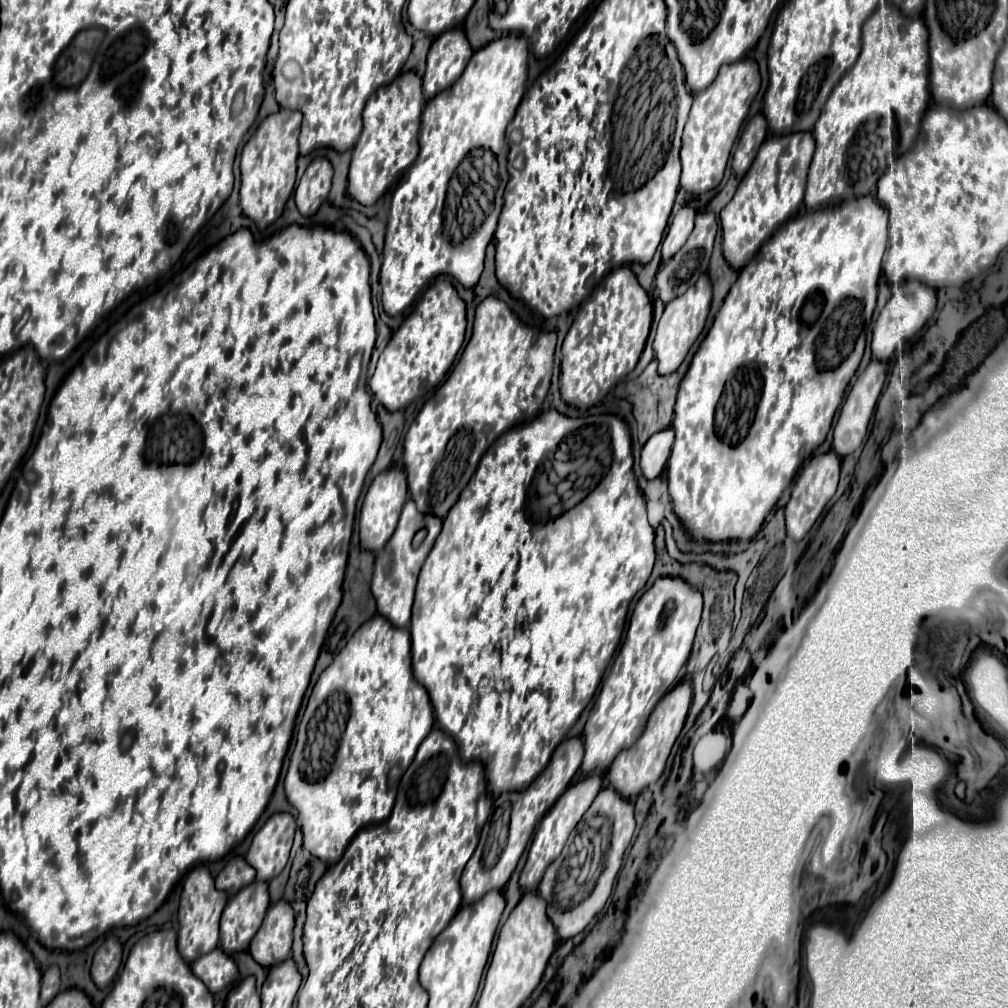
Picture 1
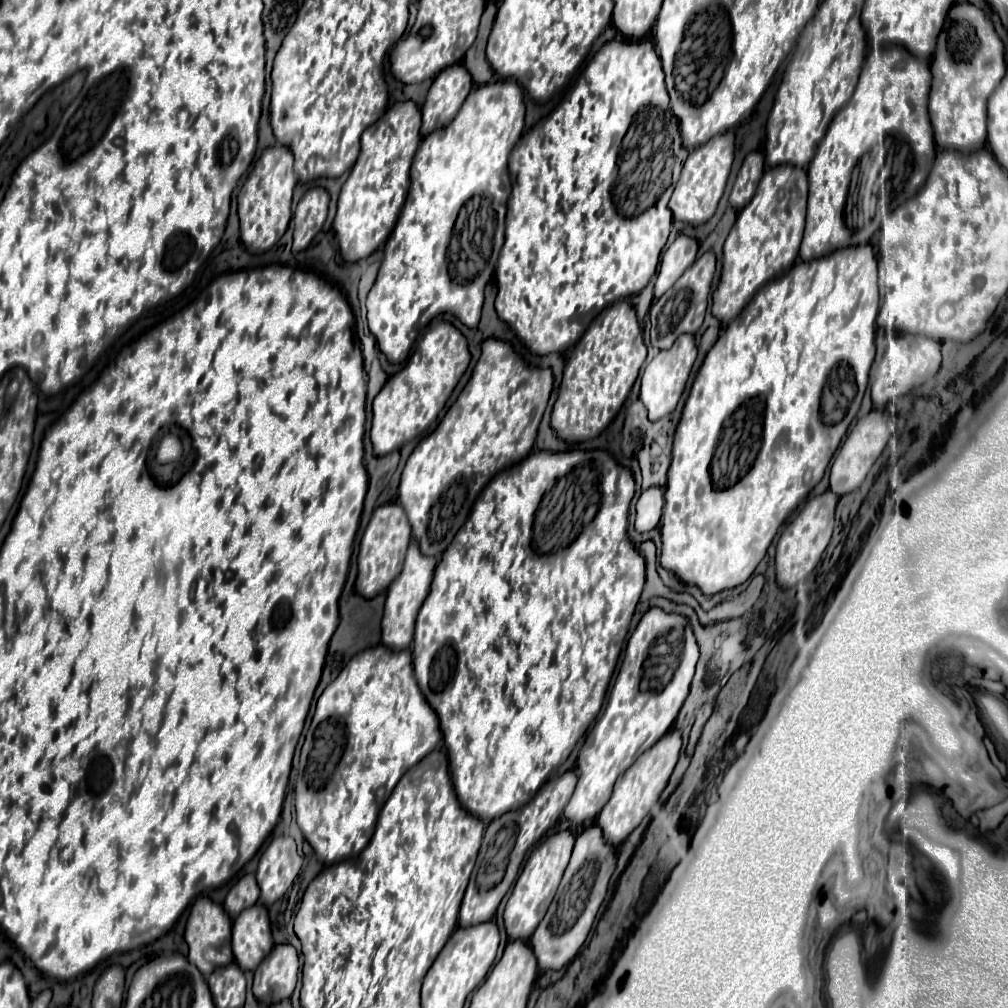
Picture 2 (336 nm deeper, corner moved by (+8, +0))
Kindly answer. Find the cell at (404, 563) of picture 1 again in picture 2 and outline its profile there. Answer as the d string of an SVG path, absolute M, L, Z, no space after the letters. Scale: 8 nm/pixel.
M411 540L409 548L407 548L407 554L405 554L405 562L403 562L401 574L387 588L385 610L383 610L383 620L381 620L381 642L385 646L389 646L393 650L409 648L409 644L413 640L415 618L417 618L417 612L419 612L421 604L425 602L425 598L429 594L429 586L431 586L431 580L433 580L435 564L437 564L437 560L421 554L419 546Z

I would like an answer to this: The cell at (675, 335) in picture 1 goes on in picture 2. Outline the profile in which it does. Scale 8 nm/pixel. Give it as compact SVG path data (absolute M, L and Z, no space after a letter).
M681 334L677 338L677 342L673 342L671 348L659 350L653 356L653 360L645 366L645 370L641 374L641 394L639 394L639 398L649 412L649 420L659 420L661 416L667 416L675 410L695 358L697 358L697 346L695 346L693 334Z

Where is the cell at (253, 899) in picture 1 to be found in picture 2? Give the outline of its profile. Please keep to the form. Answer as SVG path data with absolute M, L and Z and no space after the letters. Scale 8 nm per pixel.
M257 902L235 918L231 948L241 970L255 970L265 954L269 954L273 948L273 938L267 908L263 904Z

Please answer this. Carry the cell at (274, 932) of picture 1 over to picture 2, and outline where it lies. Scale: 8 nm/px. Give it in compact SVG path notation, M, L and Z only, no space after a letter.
M275 944L271 954L257 966L253 994L265 1004L275 1004L291 996L297 984L299 958L291 944Z

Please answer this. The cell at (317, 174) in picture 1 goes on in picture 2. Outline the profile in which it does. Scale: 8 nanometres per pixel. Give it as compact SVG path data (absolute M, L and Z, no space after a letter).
M311 188L299 200L297 210L293 214L295 224L293 252L305 250L313 240L313 236L321 230L327 218L327 206L329 206L329 194L325 188Z

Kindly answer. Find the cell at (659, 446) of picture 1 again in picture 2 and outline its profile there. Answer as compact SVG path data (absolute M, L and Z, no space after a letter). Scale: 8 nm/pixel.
M651 486L643 490L643 494L637 500L637 518L635 518L635 530L647 532L655 526L659 526L661 520L661 508L663 508L663 488Z

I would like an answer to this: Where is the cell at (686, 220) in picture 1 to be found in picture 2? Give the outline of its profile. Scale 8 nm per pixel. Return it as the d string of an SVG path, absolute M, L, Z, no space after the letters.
M681 234L663 252L657 280L655 280L655 298L665 294L665 290L669 290L669 286L673 286L673 282L677 282L677 278L693 264L697 256L697 248L699 248L699 242L695 238Z

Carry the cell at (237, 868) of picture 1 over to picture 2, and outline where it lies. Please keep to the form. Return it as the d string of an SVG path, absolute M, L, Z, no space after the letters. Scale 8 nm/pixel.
M245 874L227 892L223 908L231 918L235 918L245 906L253 906L257 898L259 898L259 886L255 882L255 874Z

